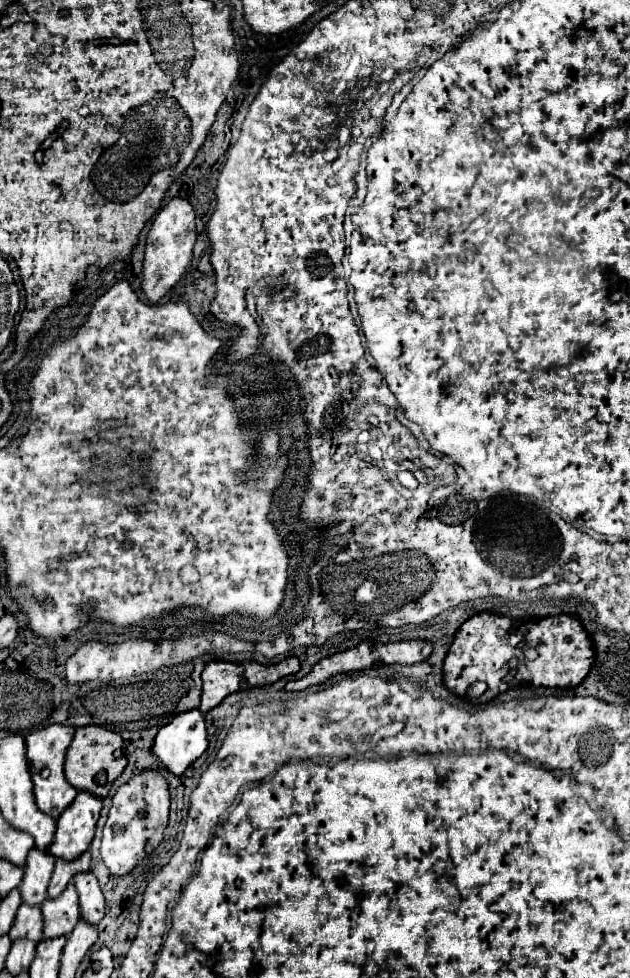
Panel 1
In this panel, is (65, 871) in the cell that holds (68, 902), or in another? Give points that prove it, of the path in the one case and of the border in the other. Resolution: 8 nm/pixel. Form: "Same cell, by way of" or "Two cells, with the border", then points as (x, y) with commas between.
Two cells, with the border (49, 897), (53, 899), (59, 898), (60, 894), (68, 887), (68, 884), (73, 881)

